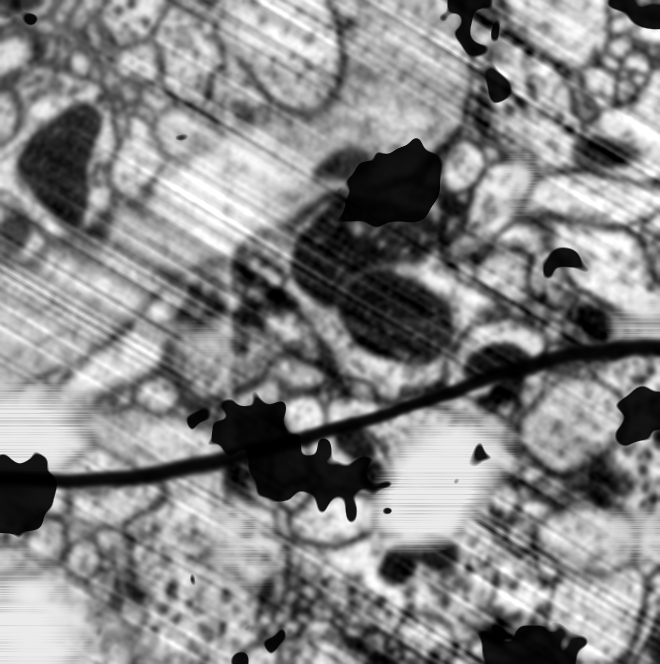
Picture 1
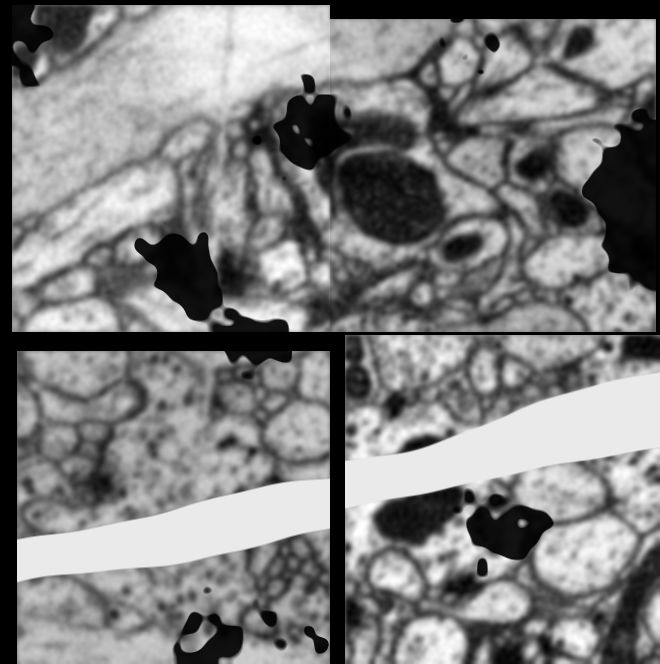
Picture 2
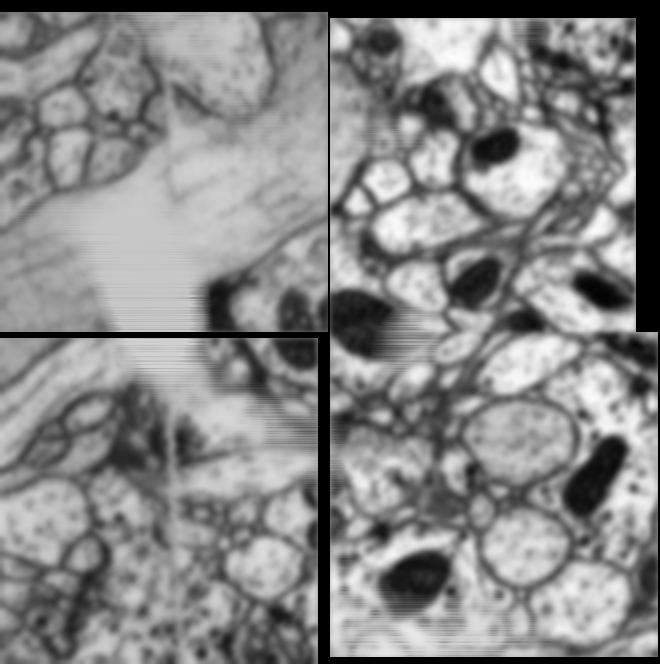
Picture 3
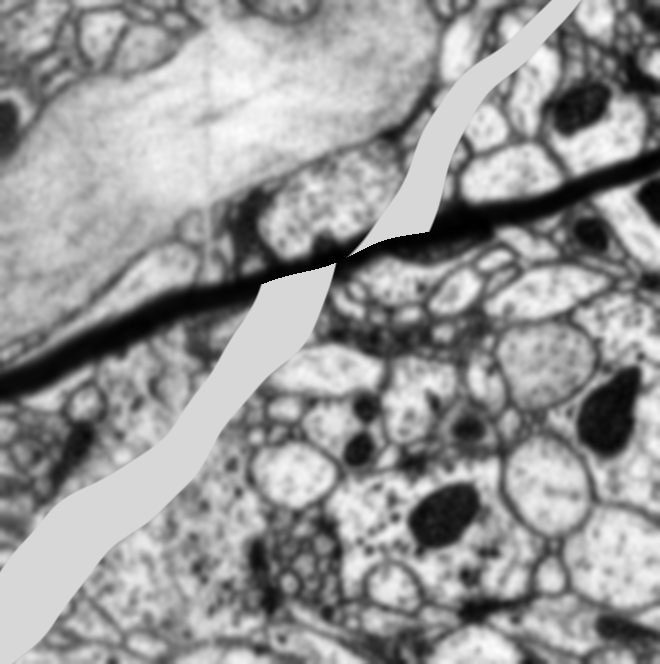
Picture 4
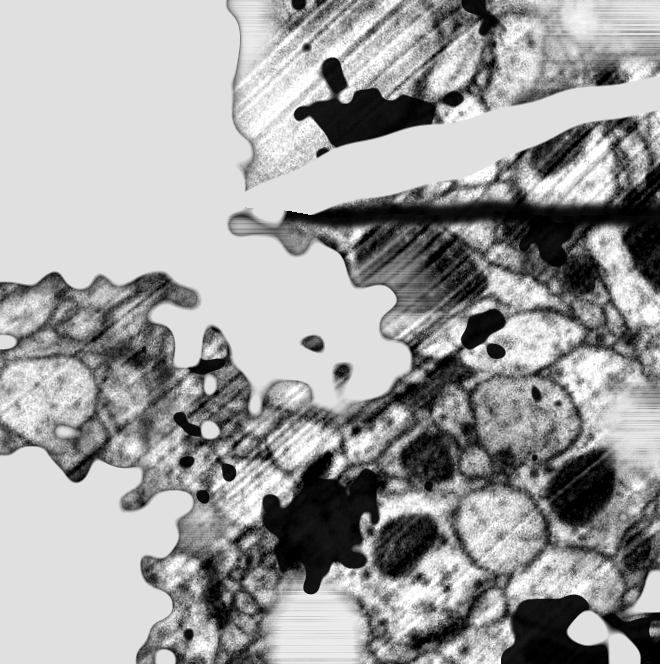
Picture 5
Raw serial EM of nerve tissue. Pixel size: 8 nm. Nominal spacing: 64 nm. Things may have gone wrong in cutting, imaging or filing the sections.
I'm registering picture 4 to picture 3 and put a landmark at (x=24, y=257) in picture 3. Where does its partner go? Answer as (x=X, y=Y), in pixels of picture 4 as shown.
(x=70, y=161)

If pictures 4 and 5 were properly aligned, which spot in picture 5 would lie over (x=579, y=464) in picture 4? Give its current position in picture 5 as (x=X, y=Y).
(x=545, y=515)

